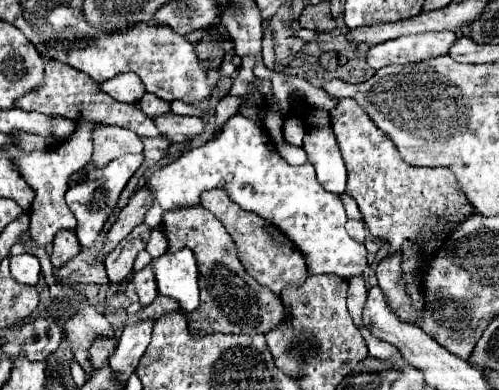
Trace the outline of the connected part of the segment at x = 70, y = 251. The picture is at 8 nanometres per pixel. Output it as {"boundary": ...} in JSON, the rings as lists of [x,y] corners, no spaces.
{"boundary":[[[59,231],[53,241],[53,253],[51,253],[51,263],[55,269],[63,267],[67,261],[77,257],[81,251],[81,245],[77,243],[75,233],[71,231]]]}

